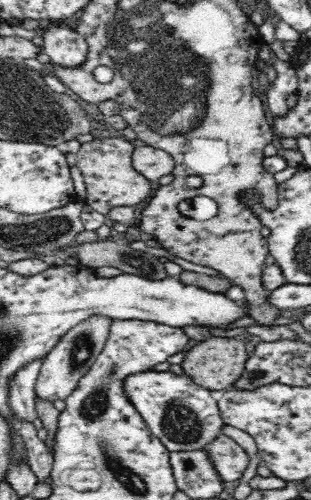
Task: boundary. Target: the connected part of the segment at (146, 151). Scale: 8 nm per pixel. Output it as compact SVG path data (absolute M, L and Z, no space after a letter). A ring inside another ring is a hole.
M151 146L134 147L132 153L133 167L145 179L149 181L158 180L163 175L169 175L174 168L174 159L162 149Z

